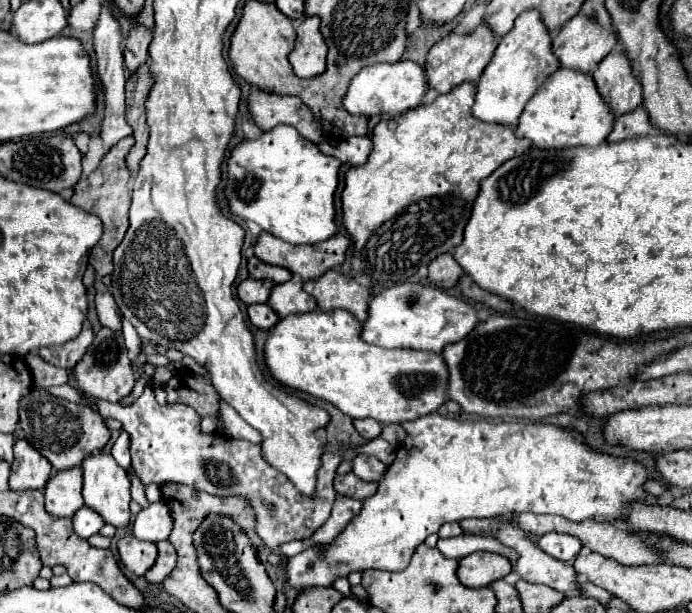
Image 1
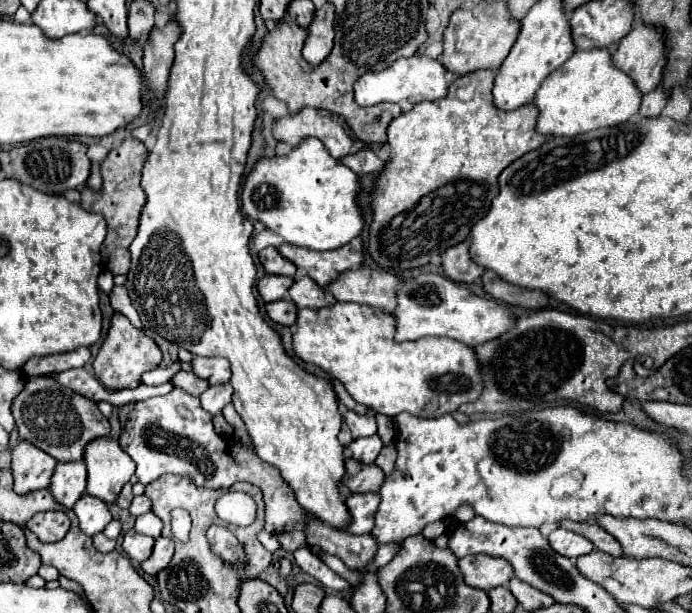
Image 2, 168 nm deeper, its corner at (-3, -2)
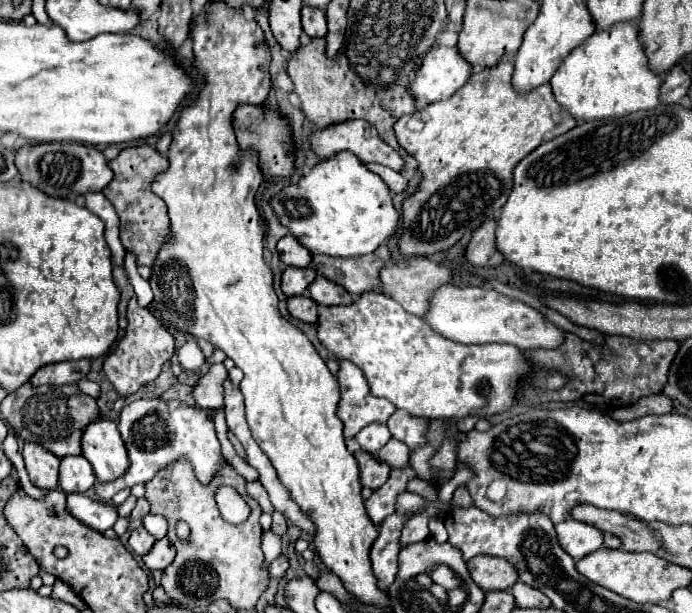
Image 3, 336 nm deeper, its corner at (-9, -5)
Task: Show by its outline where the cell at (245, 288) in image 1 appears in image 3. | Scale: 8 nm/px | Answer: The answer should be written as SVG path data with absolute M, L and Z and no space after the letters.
M287 266L283 272L283 280L281 280L281 288L283 292L291 298L291 296L301 296L307 292L307 286L315 280L317 270L315 266L307 266L307 268L293 268Z

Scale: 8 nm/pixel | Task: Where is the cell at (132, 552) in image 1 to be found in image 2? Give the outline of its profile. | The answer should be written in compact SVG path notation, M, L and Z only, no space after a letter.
M129 529L125 535L123 535L123 551L133 559L133 561L145 561L151 557L153 553L153 543L155 539L147 537L147 535L139 535L135 529Z

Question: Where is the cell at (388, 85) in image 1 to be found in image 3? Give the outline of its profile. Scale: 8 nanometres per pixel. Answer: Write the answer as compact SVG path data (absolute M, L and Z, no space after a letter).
M457 46L431 48L423 58L409 90L417 100L437 102L451 98L471 76L471 64L461 56Z

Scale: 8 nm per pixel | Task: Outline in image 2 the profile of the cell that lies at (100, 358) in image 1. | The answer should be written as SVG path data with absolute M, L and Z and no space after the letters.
M115 313L111 317L111 327L107 331L107 337L93 361L93 369L97 379L107 387L107 389L137 389L141 383L141 375L145 371L151 371L159 365L161 361L161 351L155 345L153 339L149 339L143 331L137 331L129 319L121 313Z

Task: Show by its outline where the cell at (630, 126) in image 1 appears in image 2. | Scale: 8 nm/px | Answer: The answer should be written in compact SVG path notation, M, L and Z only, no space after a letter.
M659 85L655 91L643 95L641 107L639 107L639 117L659 117L665 103L667 103L667 93L663 93L663 89Z

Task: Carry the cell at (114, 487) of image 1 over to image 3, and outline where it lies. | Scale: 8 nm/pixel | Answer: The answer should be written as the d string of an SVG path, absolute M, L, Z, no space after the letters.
M99 416L97 420L93 420L93 424L89 424L89 428L85 428L81 448L83 456L91 462L99 482L115 480L129 468L127 450L117 424L113 420L107 420L105 416Z

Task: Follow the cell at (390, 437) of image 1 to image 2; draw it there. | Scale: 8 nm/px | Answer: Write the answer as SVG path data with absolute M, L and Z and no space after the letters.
M371 435L371 437L365 437L365 439L355 439L351 445L349 445L349 451L351 451L351 457L355 461L361 461L365 465L371 465L375 463L379 451L383 449L383 443L379 439L379 435Z

